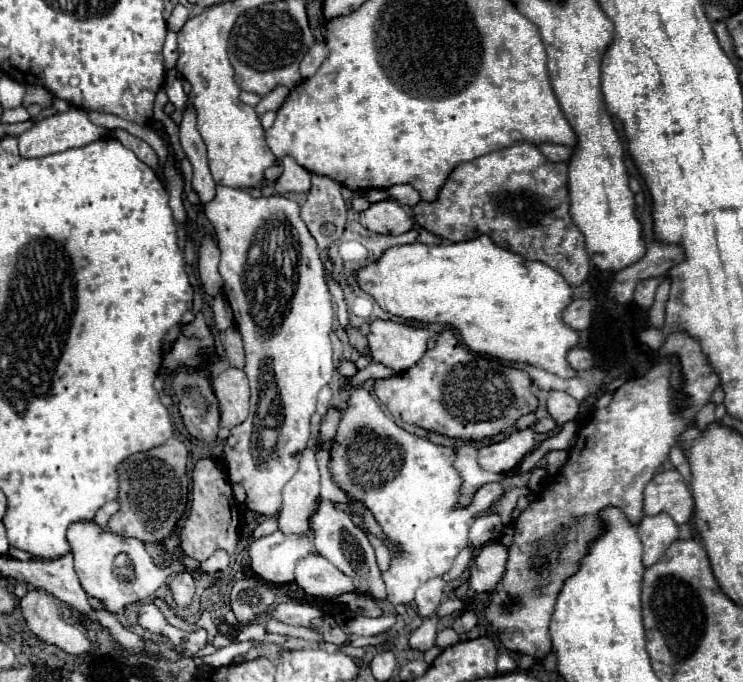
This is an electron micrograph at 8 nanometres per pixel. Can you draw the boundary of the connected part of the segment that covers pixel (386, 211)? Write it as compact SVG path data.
M391 198L375 202L361 212L361 224L377 234L403 234L413 228L411 216Z

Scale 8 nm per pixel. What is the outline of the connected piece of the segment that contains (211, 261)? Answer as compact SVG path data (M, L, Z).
M211 234L203 236L201 240L201 248L199 248L199 260L197 260L197 272L199 272L199 280L203 290L209 296L217 296L223 290L223 280L221 274L217 270L219 266L219 248L217 242L213 240Z

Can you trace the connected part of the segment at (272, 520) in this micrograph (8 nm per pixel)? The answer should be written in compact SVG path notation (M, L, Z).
M269 516L265 522L261 522L261 524L255 528L253 536L255 536L255 538L261 538L261 536L267 536L267 534L273 534L275 530L279 530L277 516Z

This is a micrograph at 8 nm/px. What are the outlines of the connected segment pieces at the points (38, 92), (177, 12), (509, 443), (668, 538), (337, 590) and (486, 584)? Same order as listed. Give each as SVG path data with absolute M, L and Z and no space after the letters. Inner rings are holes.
M27 86L27 94L23 98L23 106L27 108L29 104L39 104L43 108L49 108L53 104L53 94L43 86Z
M175 6L175 10L171 12L171 18L167 20L169 28L175 30L175 32L179 32L185 22L187 22L187 8L185 6Z
M533 428L519 430L501 442L495 442L495 444L481 448L479 450L479 464L481 464L481 468L485 468L489 472L507 474L513 468L517 468L521 464L521 460L535 446L537 446L537 442L535 442Z
M657 514L657 516L643 516L639 522L639 538L643 542L643 564L651 566L655 564L669 544L673 544L679 538L677 524L669 514Z
M319 554L307 556L297 564L295 570L295 580L297 584L311 596L321 596L321 598L333 598L345 592L355 592L355 596L371 598L367 592L361 594L353 586L353 578L337 570L329 560L325 560Z
M499 542L483 546L473 560L469 588L475 590L477 594L491 592L501 582L501 578L505 574L505 564L507 564L505 546L501 546Z

